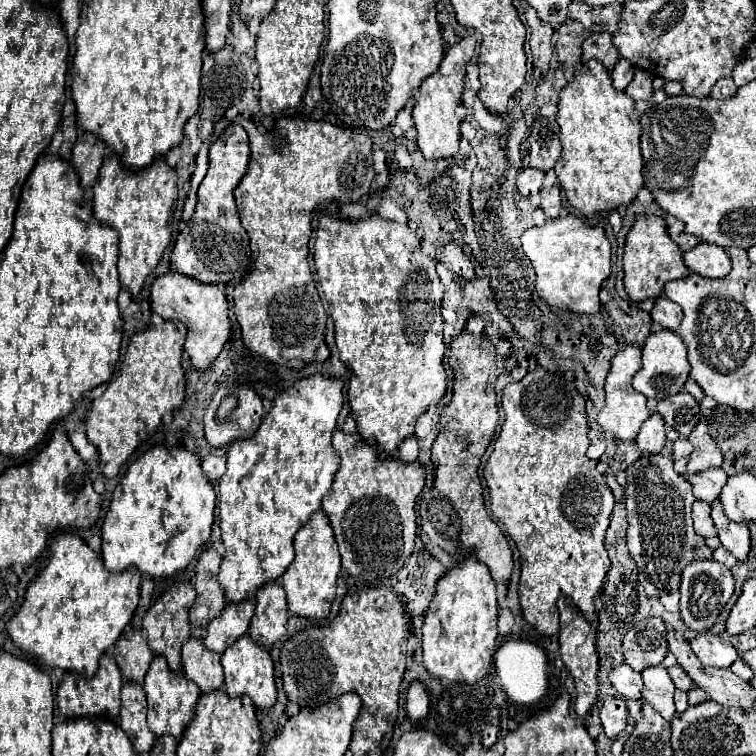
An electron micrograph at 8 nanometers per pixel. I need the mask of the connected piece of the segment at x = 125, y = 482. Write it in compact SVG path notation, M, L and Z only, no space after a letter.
M154 445L144 451L126 471L120 481L118 493L112 495L110 509L102 523L102 559L110 571L124 571L130 567L140 569L148 577L172 577L194 559L196 551L208 541L214 521L216 493L212 483L202 471L200 457L184 447Z

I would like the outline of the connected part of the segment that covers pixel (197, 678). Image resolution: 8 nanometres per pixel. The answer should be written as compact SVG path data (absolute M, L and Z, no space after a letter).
M190 637L182 647L182 669L202 693L222 689L224 673L220 665L220 653L206 651L202 639Z

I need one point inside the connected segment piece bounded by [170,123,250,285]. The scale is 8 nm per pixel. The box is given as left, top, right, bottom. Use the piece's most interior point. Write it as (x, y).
(213, 247)

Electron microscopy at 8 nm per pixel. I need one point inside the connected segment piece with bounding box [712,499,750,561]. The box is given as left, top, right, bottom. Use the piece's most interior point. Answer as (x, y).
(734, 536)

